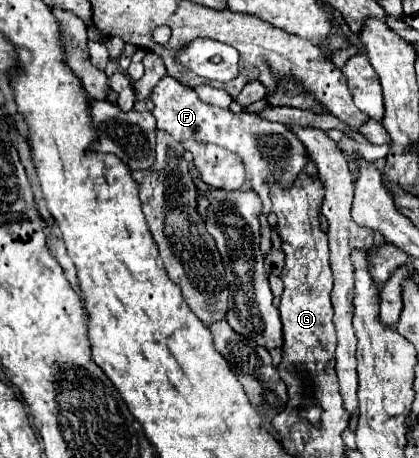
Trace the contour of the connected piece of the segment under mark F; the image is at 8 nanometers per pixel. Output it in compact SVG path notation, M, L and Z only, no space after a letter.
M164 76L156 84L150 100L156 106L154 116L158 120L158 128L172 134L178 142L192 138L198 142L210 142L222 146L238 154L244 160L246 178L252 190L258 192L262 198L264 214L268 214L272 206L268 192L274 180L280 180L282 186L290 186L294 178L302 172L306 162L310 160L302 142L298 142L298 138L294 138L294 134L290 134L290 130L284 124L262 120L258 114L246 114L246 112L234 114L224 108L212 108L204 104L192 88L186 88L172 76Z

